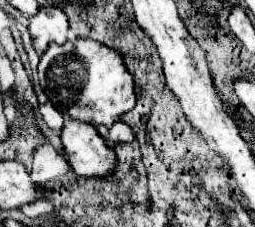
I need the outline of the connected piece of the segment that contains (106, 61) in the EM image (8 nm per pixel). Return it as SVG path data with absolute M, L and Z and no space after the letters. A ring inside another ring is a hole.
M77 39L63 45L49 43L49 49L39 61L39 83L57 109L91 125L111 127L115 119L135 105L133 77L123 65L123 57L93 39Z

